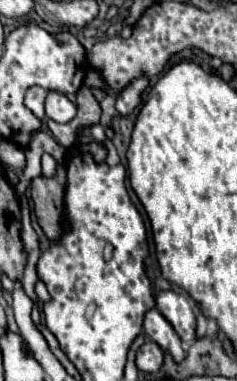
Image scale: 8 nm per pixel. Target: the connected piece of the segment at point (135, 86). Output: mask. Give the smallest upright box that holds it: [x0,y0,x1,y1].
[116,77,148,115]

